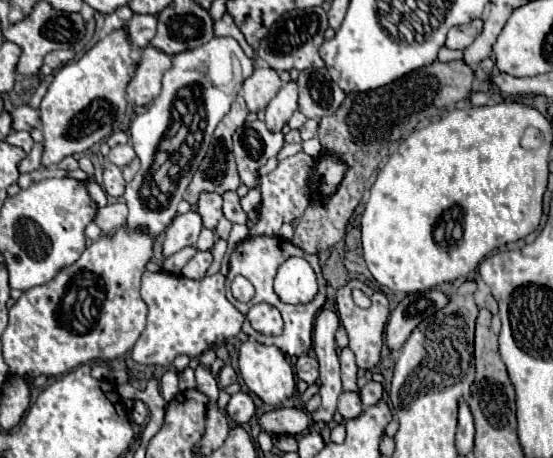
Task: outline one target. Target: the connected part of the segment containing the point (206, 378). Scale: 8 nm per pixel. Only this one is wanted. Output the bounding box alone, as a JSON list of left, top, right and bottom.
[195,366,219,404]

